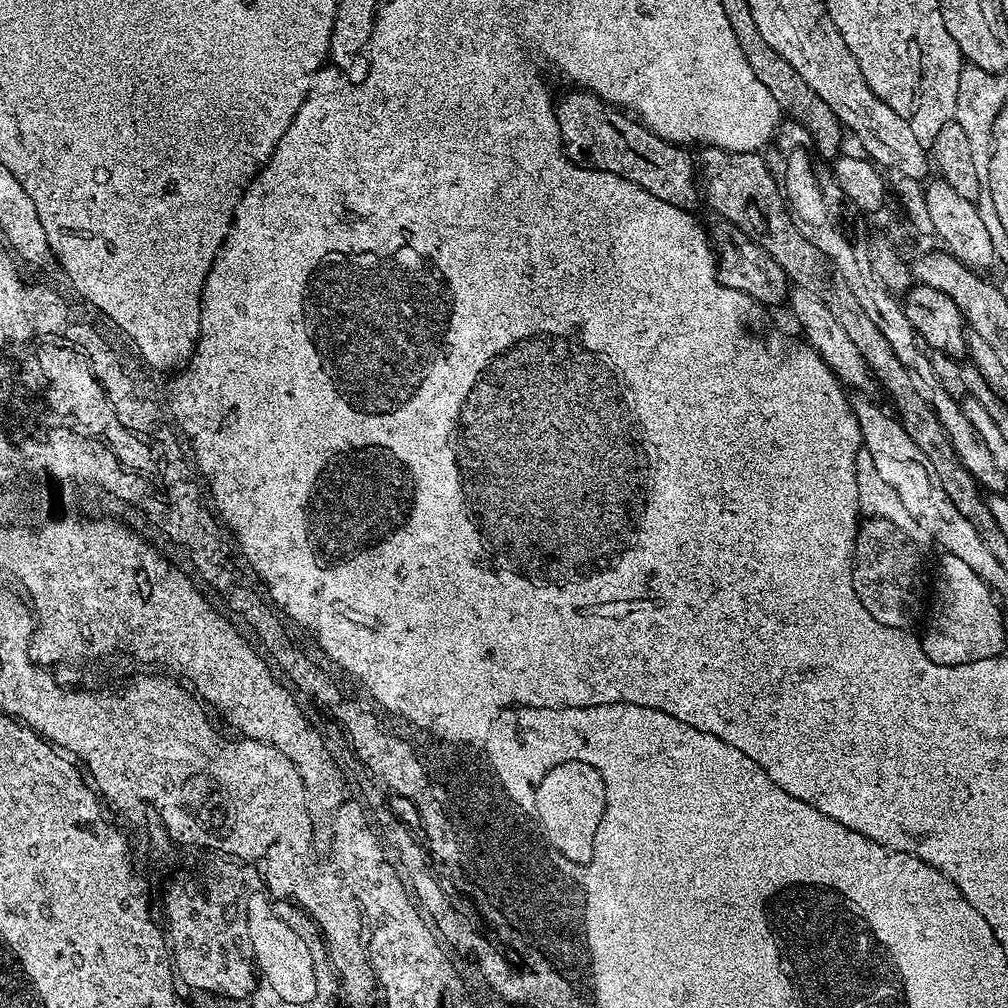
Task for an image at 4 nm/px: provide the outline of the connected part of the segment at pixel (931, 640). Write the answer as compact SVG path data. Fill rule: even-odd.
M944 552L936 568L936 601L932 604L932 617L928 629L922 632L926 658L939 664L969 664L1003 653L1004 616L996 605L992 589L962 558Z

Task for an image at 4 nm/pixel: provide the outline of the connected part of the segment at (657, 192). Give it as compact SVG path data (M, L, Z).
M568 90L564 97L555 101L556 121L560 127L560 141L564 143L564 154L573 164L585 164L603 172L618 174L639 188L645 188L654 198L662 198L670 206L682 209L695 209L696 196L698 200L698 168L694 163L687 147L671 144L669 140L662 139L647 128L639 119L617 110L608 101L595 96L587 90Z

